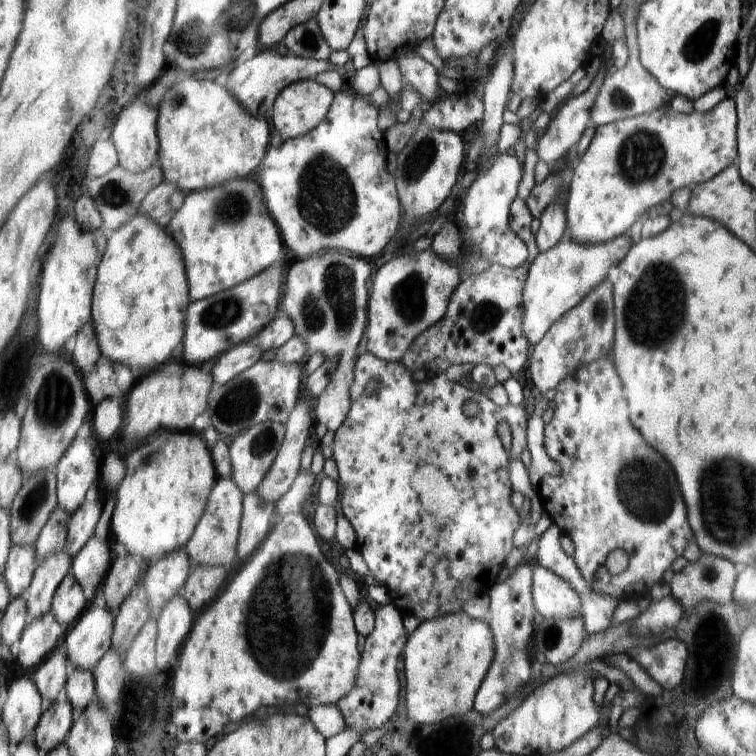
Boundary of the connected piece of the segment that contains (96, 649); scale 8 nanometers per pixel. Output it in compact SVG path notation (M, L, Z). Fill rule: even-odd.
M91 604L72 630L67 631L66 648L72 667L95 672L113 647L115 616L112 610Z

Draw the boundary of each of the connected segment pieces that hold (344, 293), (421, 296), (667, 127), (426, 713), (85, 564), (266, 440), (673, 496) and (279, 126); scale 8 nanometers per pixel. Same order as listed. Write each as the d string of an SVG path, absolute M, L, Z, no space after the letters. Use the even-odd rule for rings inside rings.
M328 251L328 254L298 260L288 270L288 280L284 282L282 311L294 328L294 336L306 342L306 358L322 354L325 360L336 360L331 382L327 389L313 401L315 423L321 422L328 432L338 432L351 412L351 386L356 346L364 334L366 326L366 302L368 290L366 280L370 276L370 266L362 257L348 256L347 251Z
M434 249L406 252L388 260L372 278L366 351L386 361L400 361L423 330L444 318L450 296L460 281L460 268L444 260Z
M729 96L712 110L679 113L670 103L654 112L628 117L595 127L594 138L580 162L572 169L567 187L566 235L580 244L606 244L622 236L648 208L670 200L674 190L702 184L727 169L736 160L736 104Z
M465 612L423 620L408 638L408 644L404 649L403 659L407 680L404 704L408 718L418 724L434 724L470 712L473 709L474 694L478 692L493 658L494 639L486 621L476 620Z
M94 537L94 540L88 542L84 550L73 559L73 570L85 588L90 602L96 598L96 592L100 590L100 586L104 586L111 571L112 549L108 540L101 542Z
M266 421L251 426L250 430L246 430L244 434L232 440L230 444L231 479L243 494L250 494L259 488L274 465L284 440L286 440L286 426L276 421Z
M611 353L606 358L582 366L570 377L564 378L554 389L553 417L544 427L544 448L550 460L560 464L558 476L544 475L537 486L542 510L550 515L562 535L574 542L576 566L586 584L598 592L619 601L637 600L650 596L650 586L662 582L662 572L684 554L694 534L688 522L683 491L678 488L676 474L658 450L654 450L642 434L630 424L624 386L616 372ZM620 548L628 556L624 572L613 575L606 568L608 554Z
M315 79L299 80L286 86L283 92L279 94L272 109L272 124L274 129L279 131L284 139L296 138L310 133L316 126L327 117L328 110L331 109L332 96L329 88L316 82Z

